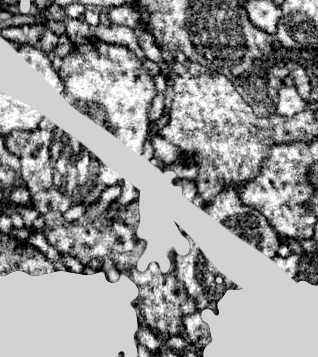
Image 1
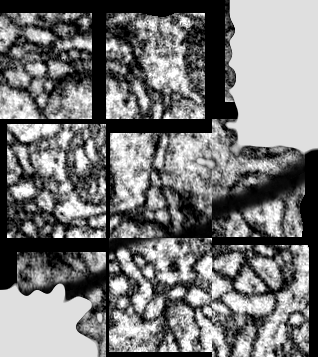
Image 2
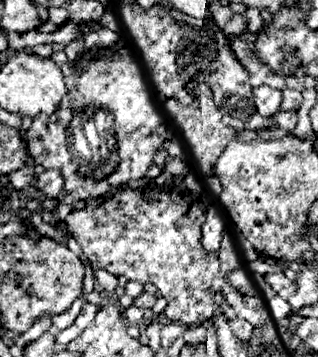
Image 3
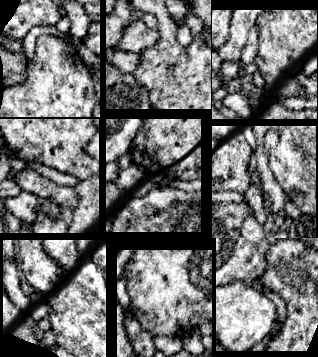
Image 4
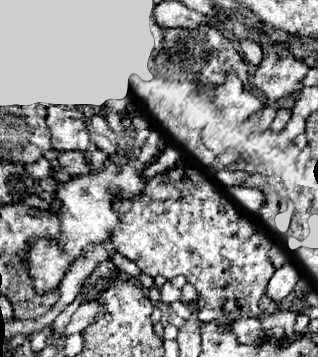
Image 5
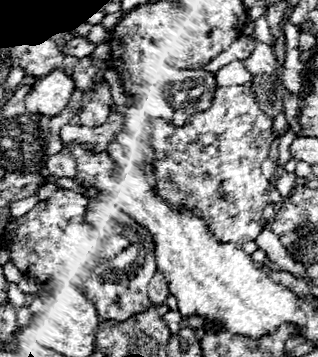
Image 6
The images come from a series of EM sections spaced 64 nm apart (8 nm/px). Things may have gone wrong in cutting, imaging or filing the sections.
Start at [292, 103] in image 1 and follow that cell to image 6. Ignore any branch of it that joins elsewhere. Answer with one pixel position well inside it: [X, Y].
[50, 95]

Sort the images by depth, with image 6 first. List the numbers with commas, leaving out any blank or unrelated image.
6, 5, 4, 3, 2, 1

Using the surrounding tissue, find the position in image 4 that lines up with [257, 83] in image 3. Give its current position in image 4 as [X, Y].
[23, 221]

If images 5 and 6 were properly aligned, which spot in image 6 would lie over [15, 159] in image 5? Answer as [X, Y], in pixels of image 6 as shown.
[164, 346]

